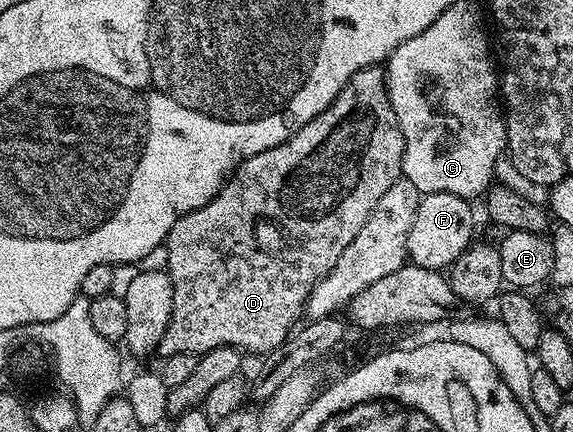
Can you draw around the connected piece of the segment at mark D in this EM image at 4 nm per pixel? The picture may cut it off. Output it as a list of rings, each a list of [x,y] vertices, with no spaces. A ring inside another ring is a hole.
[[[377,65],[359,69],[359,73],[355,73],[355,77],[351,77],[351,81],[347,81],[347,85],[343,85],[339,97],[335,97],[335,101],[331,101],[331,105],[327,105],[327,109],[323,109],[323,113],[319,113],[319,117],[307,121],[307,125],[303,125],[303,129],[299,129],[299,133],[292,135],[286,143],[280,143],[263,153],[255,153],[255,157],[244,159],[225,180],[219,193],[215,193],[215,197],[211,197],[211,201],[207,201],[207,205],[203,205],[198,211],[187,213],[179,221],[175,221],[171,233],[163,244],[166,263],[164,266],[167,268],[167,274],[173,286],[173,308],[171,309],[171,321],[156,347],[156,354],[161,357],[175,353],[191,353],[199,356],[211,349],[236,347],[242,353],[254,351],[257,357],[261,357],[275,350],[298,326],[311,289],[315,289],[317,282],[323,277],[327,277],[327,273],[335,265],[335,261],[339,261],[343,249],[347,249],[347,245],[351,245],[351,241],[355,241],[355,233],[359,233],[359,229],[363,229],[367,217],[371,217],[371,209],[375,209],[375,205],[379,205],[379,197],[383,197],[383,193],[387,193],[387,189],[391,189],[391,185],[395,185],[397,180],[402,178],[402,161],[403,133],[399,129],[395,109],[391,109],[391,101],[385,88],[385,72]]]

